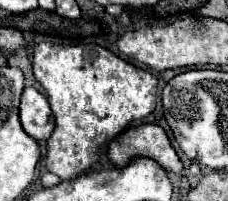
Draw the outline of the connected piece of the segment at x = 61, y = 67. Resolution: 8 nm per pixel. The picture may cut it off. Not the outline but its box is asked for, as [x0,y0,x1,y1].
[32,42,158,180]

